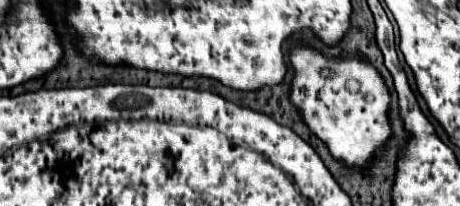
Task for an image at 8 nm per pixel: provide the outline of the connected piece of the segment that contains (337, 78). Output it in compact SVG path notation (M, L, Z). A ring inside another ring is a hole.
M307 45L293 47L291 63L295 67L291 101L299 107L309 129L347 167L367 167L375 149L391 137L387 119L391 99L383 77L363 57L327 59Z

